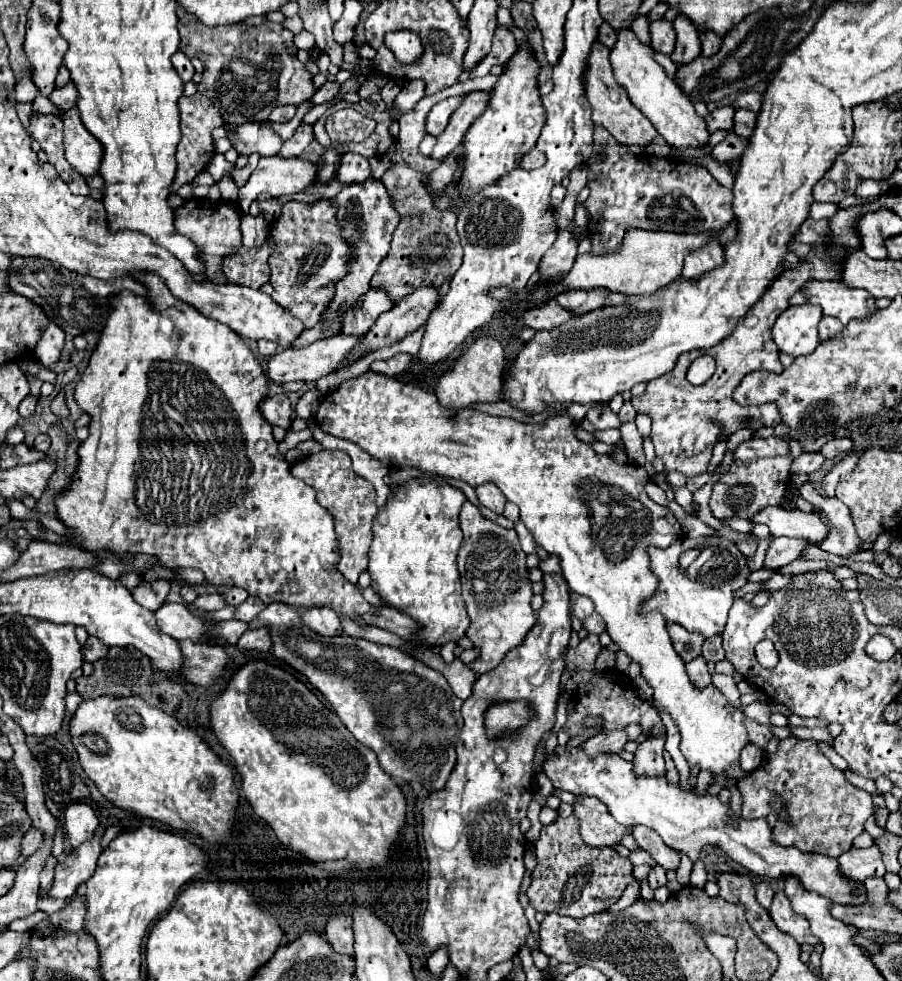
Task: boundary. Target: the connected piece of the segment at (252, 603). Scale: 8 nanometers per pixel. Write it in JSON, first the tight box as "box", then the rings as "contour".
{"box":[234,598,266,622],"contour":[[[248,598],[248,600],[244,600],[244,602],[238,606],[234,618],[250,622],[250,620],[254,620],[264,608],[266,608],[266,602],[262,602],[260,598]]]}

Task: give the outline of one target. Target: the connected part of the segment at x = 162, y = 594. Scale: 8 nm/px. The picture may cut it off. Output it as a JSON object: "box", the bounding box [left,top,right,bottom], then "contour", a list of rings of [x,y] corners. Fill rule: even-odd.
{"box":[132,580,170,612],"contour":[[[140,580],[140,584],[132,590],[132,596],[138,604],[154,612],[166,600],[168,590],[170,590],[170,584],[166,580],[152,580],[152,582]]]}

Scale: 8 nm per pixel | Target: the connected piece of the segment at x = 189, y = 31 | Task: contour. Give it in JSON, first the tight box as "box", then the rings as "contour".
{"box":[176,4,316,122],"contour":[[[180,4],[176,14],[182,38],[180,50],[188,58],[200,58],[204,64],[204,76],[198,84],[198,92],[214,102],[224,122],[262,122],[270,116],[274,106],[298,106],[316,92],[312,74],[306,72],[302,62],[296,58],[296,46],[292,40],[294,34],[282,24],[264,22],[260,26],[246,26],[244,22],[238,22],[208,28],[202,26],[202,22],[194,14],[188,14]]]}

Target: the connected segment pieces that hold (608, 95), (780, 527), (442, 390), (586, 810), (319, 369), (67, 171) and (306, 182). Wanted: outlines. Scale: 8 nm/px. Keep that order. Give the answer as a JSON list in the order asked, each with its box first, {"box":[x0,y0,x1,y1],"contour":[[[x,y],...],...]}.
[{"box":[582,42,658,148],"contour":[[[594,42],[592,52],[588,56],[586,72],[582,76],[584,96],[586,96],[586,100],[590,102],[590,108],[592,108],[592,122],[596,126],[606,128],[620,144],[644,148],[654,138],[658,138],[658,130],[654,128],[654,124],[648,118],[644,118],[644,114],[638,108],[634,108],[634,104],[630,102],[626,90],[614,80],[612,66],[608,62],[608,54],[610,54],[610,50],[606,46],[602,46],[600,42]]]},{"box":[750,506,828,544],"contour":[[[766,506],[750,518],[754,524],[762,522],[770,528],[774,536],[792,536],[804,538],[806,542],[820,544],[828,530],[820,522],[818,514],[814,512],[800,512],[800,510],[786,510],[782,506]]]},{"box":[436,336,504,410],"contour":[[[486,336],[476,340],[468,352],[464,352],[458,362],[454,364],[454,368],[450,372],[446,372],[438,386],[436,386],[436,398],[438,402],[452,410],[464,410],[464,408],[472,408],[474,404],[484,404],[484,402],[500,402],[502,400],[502,372],[504,372],[504,352],[498,340]]]},{"box":[574,796,632,846],"contour":[[[576,796],[574,816],[580,822],[582,840],[588,846],[618,846],[624,834],[632,834],[630,826],[622,826],[614,822],[608,814],[606,806],[598,798]]]},{"box":[268,334,358,384],"contour":[[[336,334],[334,338],[316,340],[314,344],[306,346],[306,348],[300,348],[300,350],[288,348],[288,350],[284,350],[284,352],[278,352],[278,354],[274,354],[274,356],[268,360],[268,380],[276,382],[276,384],[292,382],[292,380],[316,382],[318,378],[334,372],[340,364],[344,364],[346,358],[348,358],[348,352],[356,346],[356,342],[358,342],[358,338],[354,338],[354,336]]]},{"box":[30,114,90,194],"contour":[[[30,114],[30,136],[40,142],[40,148],[48,154],[48,162],[56,168],[58,176],[64,178],[64,182],[70,186],[74,194],[90,194],[90,188],[86,184],[86,178],[78,174],[64,158],[64,132],[62,132],[62,118],[52,114]]]},{"box":[238,158,316,212],"contour":[[[260,158],[256,170],[238,192],[238,204],[246,212],[250,202],[254,202],[262,192],[268,192],[274,198],[298,194],[316,180],[316,170],[316,164],[300,158]]]}]

